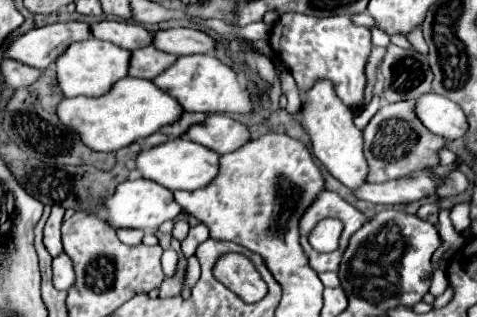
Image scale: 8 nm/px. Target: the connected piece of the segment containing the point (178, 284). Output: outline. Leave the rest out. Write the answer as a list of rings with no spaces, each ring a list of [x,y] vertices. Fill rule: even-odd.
[[[172,239],[172,249],[178,253],[178,269],[174,273],[174,277],[164,279],[160,287],[160,297],[174,297],[180,295],[182,291],[182,281],[184,281],[184,273],[186,273],[186,257],[180,249],[180,241]]]

